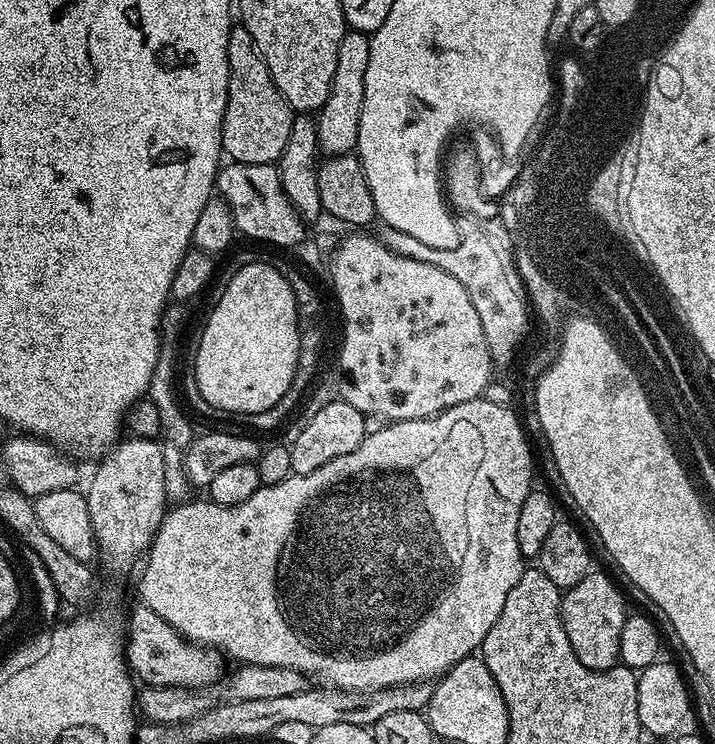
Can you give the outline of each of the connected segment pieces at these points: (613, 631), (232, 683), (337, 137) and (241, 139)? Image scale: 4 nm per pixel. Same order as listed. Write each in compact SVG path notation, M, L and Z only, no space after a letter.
M593 570L578 582L578 586L567 589L560 598L560 617L562 626L566 626L566 638L570 638L570 646L574 646L574 654L578 654L578 662L582 662L582 666L605 672L620 664L620 639L626 611L624 596L610 577Z
M240 664L237 672L232 671L215 687L210 688L149 688L141 687L138 692L138 712L145 721L153 724L186 723L190 719L213 708L218 701L236 703L239 700L257 701L258 698L289 697L302 694L310 688L303 672L286 666L258 666Z
M345 31L342 46L338 46L338 70L330 94L320 107L316 129L320 147L328 156L347 156L358 142L358 122L362 118L362 94L366 86L366 66L370 66L370 36L367 32Z
M233 26L226 46L230 62L230 86L226 98L226 114L222 122L223 155L237 164L276 164L286 142L294 119L292 107L284 101L270 70L250 38L250 30Z

